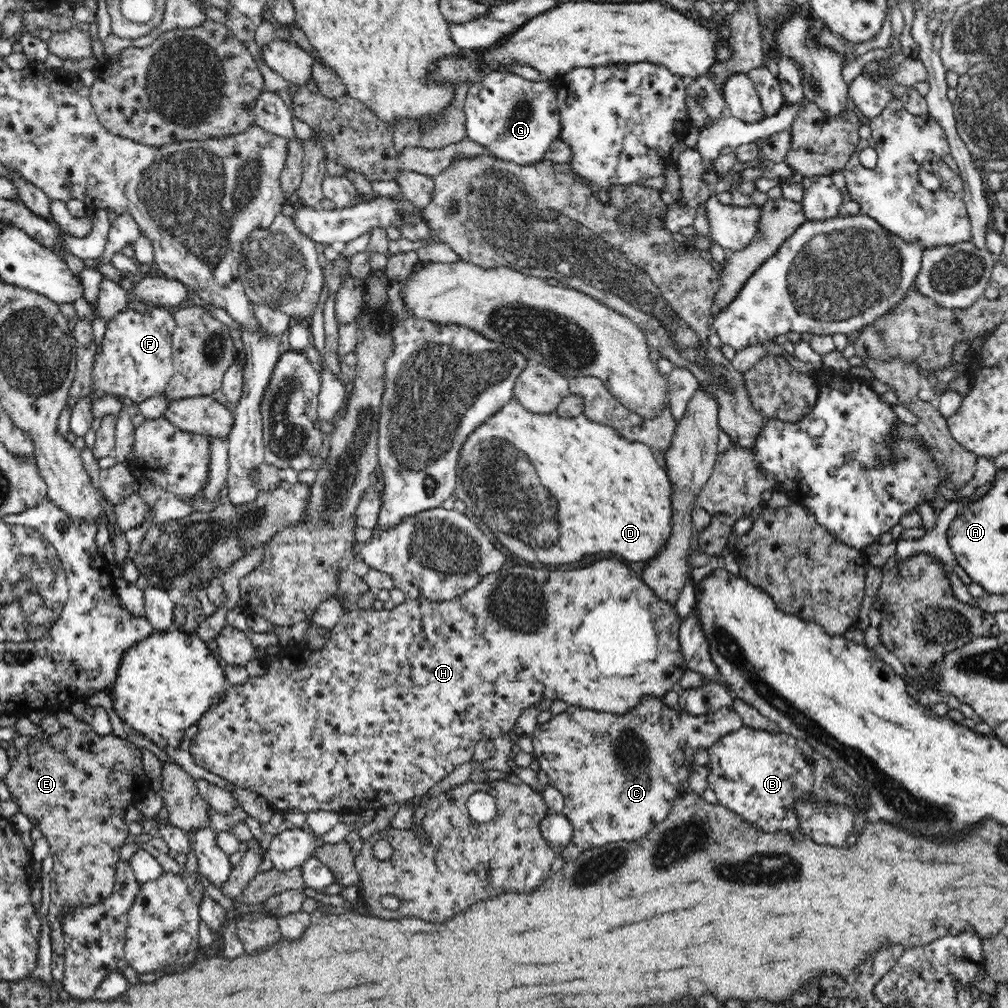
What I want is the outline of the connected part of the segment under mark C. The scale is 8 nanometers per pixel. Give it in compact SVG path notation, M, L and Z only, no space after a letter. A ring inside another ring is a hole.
M652 696L642 698L638 708L630 709L624 716L568 705L562 714L536 725L531 738L532 755L547 773L548 784L564 795L561 812L572 823L572 843L585 851L608 843L633 841L649 833L668 816L672 804L684 791L682 784L687 781L688 774L692 774L696 750L708 749L724 735L732 734L744 725L735 710L722 708L710 715L692 716L684 710L673 710L662 698ZM664 722L671 723L668 732L662 726Z

